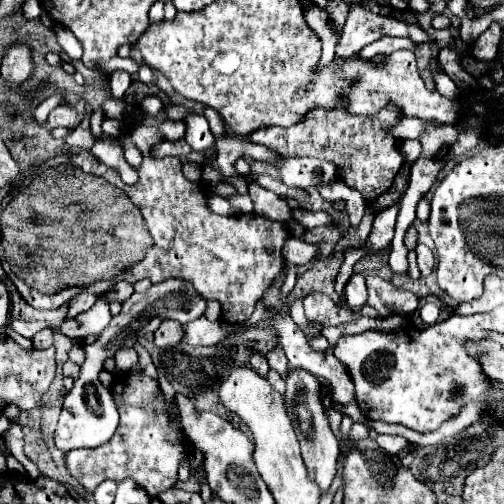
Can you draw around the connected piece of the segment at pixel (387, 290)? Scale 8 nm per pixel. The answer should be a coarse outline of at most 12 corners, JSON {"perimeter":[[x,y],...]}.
{"perimeter":[[366,276],[368,304],[388,316],[410,316],[418,298]]}

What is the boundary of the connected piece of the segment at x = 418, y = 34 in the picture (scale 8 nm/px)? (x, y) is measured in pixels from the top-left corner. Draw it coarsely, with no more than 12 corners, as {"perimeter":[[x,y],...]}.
{"perimeter":[[352,10],[336,44],[336,58],[348,58],[382,36],[434,42],[420,26]]}

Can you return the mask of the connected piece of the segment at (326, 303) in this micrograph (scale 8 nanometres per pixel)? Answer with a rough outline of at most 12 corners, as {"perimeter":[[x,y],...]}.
{"perimeter":[[320,292],[306,296],[310,320],[342,326],[356,318],[348,306]]}

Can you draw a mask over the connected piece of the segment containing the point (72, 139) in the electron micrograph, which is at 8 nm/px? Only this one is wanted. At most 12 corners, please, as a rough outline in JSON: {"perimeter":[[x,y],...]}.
{"perimeter":[[90,116],[66,138],[68,146],[90,150],[94,136],[90,130]]}

